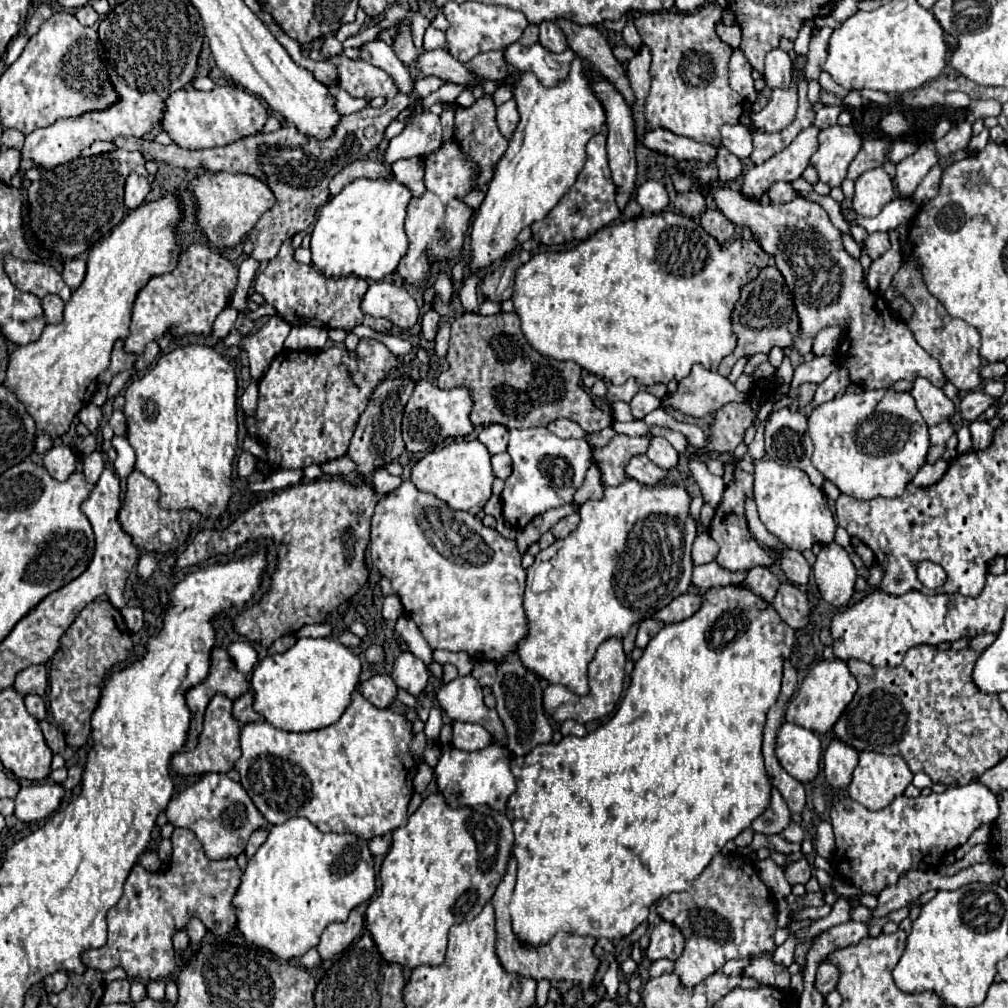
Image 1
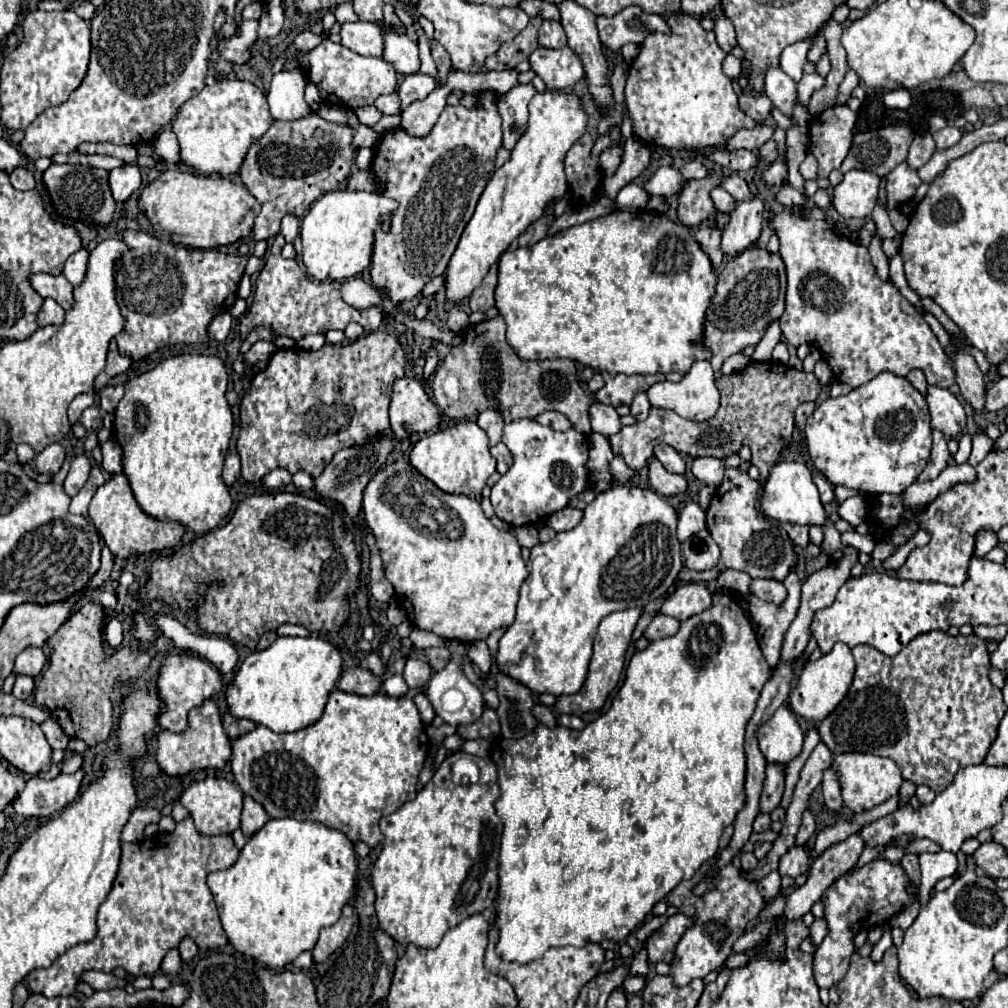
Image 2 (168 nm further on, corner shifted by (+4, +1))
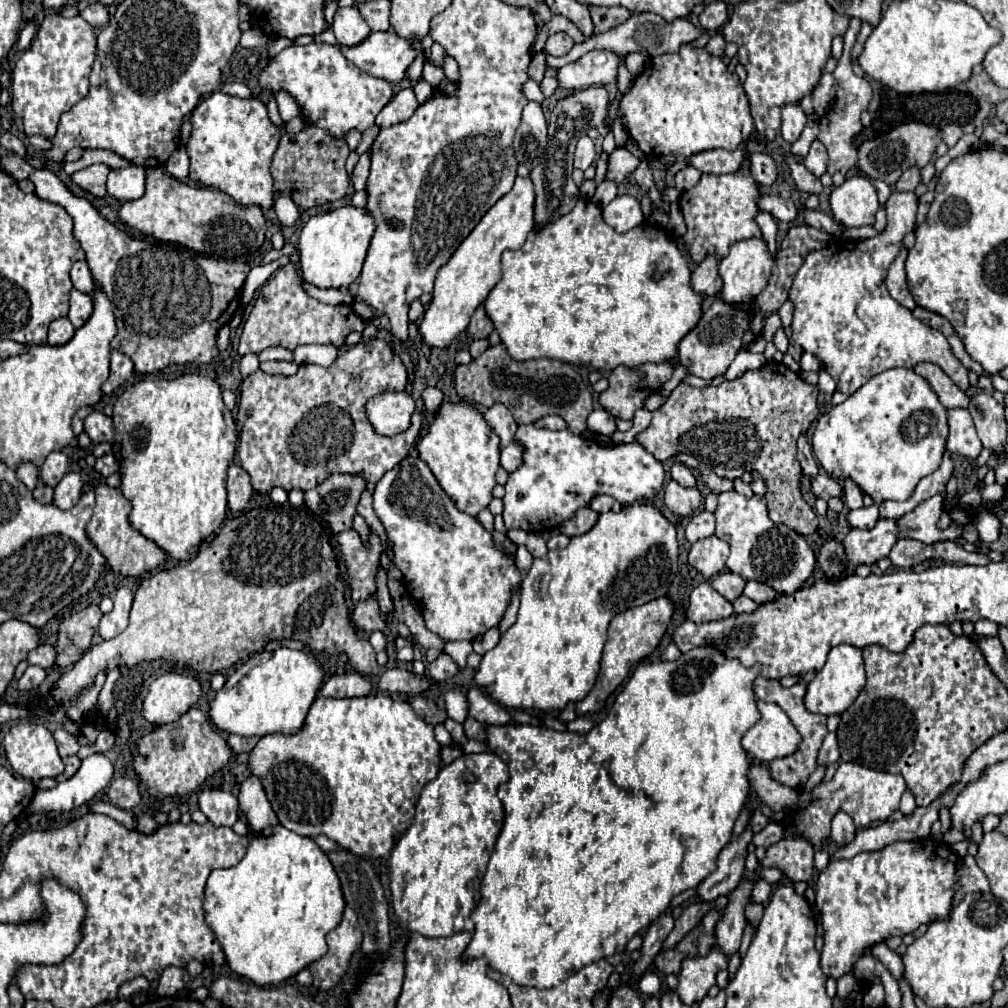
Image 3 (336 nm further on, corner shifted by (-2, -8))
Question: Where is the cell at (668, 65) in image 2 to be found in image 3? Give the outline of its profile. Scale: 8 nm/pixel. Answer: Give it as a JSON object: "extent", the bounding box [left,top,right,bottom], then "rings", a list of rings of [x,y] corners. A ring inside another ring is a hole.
{"extent":[622,45,754,157],"rings":[[[682,45],[678,53],[660,55],[634,81],[630,93],[622,97],[624,127],[648,157],[694,155],[708,149],[734,151],[750,133],[754,121],[738,75],[728,73],[726,65],[706,53]]]}

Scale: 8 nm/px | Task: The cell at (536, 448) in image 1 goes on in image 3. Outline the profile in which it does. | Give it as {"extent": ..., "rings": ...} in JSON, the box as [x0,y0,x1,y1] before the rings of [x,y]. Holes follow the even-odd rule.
{"extent":[504,425,666,531],"rings":[[[520,425],[518,431],[516,431],[516,441],[520,441],[524,445],[524,463],[508,477],[504,489],[506,489],[506,495],[504,495],[504,523],[506,523],[506,529],[524,529],[524,531],[548,531],[548,529],[554,529],[558,527],[560,523],[572,519],[572,515],[580,509],[580,507],[586,507],[592,497],[596,495],[602,495],[602,493],[608,493],[612,495],[616,501],[620,501],[622,505],[630,505],[634,501],[640,501],[640,499],[650,499],[654,495],[658,495],[658,491],[664,487],[664,479],[666,479],[666,473],[664,473],[664,467],[662,463],[652,455],[648,453],[644,447],[640,447],[640,443],[632,443],[632,445],[612,445],[612,447],[604,447],[600,445],[598,441],[590,441],[586,437],[580,437],[580,435],[574,435],[570,429],[562,429],[562,431],[550,431],[550,429],[536,429],[534,425]]]}

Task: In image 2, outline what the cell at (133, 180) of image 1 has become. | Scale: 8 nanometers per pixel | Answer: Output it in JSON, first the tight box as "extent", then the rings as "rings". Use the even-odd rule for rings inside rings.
{"extent":[110,166,142,202],"rings":[[[122,166],[110,172],[110,188],[116,202],[126,202],[142,186],[142,174],[136,166]]]}

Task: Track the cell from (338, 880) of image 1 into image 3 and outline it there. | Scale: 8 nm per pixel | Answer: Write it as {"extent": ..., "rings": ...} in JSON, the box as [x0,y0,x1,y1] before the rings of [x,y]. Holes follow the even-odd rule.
{"extent":[204,825,344,985],"rings":[[[282,825],[266,827],[252,841],[244,859],[226,869],[214,869],[204,889],[204,919],[214,931],[228,967],[256,985],[278,985],[326,953],[326,933],[336,929],[344,911],[340,879],[324,855],[310,839]]]}

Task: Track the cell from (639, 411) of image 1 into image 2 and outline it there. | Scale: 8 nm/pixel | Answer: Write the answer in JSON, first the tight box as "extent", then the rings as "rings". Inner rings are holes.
{"extent":[630,392,650,422],"rings":[[[638,392],[638,394],[634,396],[632,406],[630,406],[630,414],[632,414],[638,422],[642,422],[642,420],[646,420],[648,412],[650,412],[650,402],[648,402],[648,398],[646,398],[644,392]]]}

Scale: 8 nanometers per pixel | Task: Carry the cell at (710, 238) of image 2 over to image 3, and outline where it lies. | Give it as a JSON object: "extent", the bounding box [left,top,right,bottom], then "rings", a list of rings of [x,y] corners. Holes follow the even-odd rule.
{"extent":[692,255,722,297],"rings":[[[708,255],[692,273],[692,289],[702,297],[716,297],[722,289],[722,279],[718,275],[718,259]]]}

